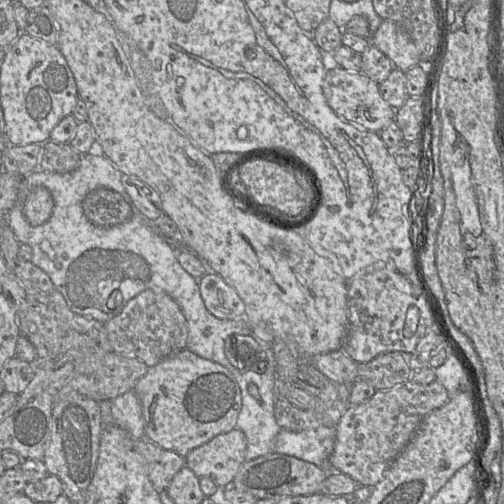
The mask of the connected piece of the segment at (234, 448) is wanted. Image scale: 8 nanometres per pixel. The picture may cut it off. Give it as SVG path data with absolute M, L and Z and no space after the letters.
M234 428L191 450L185 457L186 466L197 477L210 477L218 486L225 487L232 484L245 461L246 447L245 434Z

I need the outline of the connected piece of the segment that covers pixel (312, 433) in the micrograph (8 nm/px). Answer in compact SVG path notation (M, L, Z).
M320 426L316 429L294 432L281 430L273 441L273 452L292 456L297 459L310 462L323 469L329 467L329 456L331 455L336 439L336 426Z

